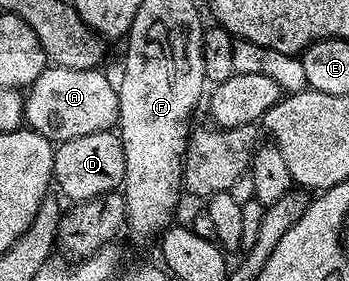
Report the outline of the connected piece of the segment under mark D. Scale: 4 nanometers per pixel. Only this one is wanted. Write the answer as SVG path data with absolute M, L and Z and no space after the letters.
M115 130L86 133L86 137L74 137L55 148L52 177L55 186L60 186L68 201L83 201L102 193L117 190L123 184L126 173L126 153Z

